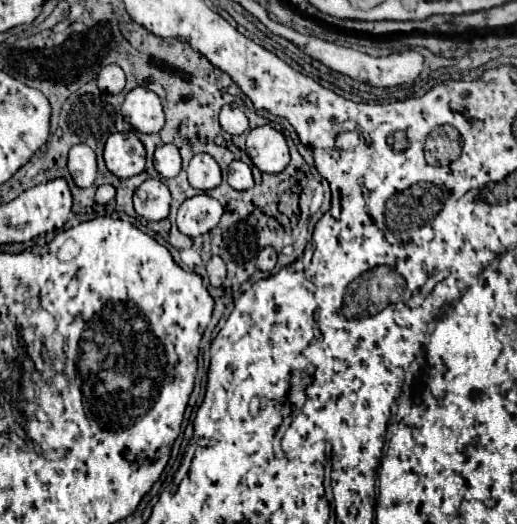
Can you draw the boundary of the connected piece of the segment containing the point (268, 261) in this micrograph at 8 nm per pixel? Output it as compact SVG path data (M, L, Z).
M265 247L257 255L257 265L261 271L271 271L277 263L277 251L273 247Z

